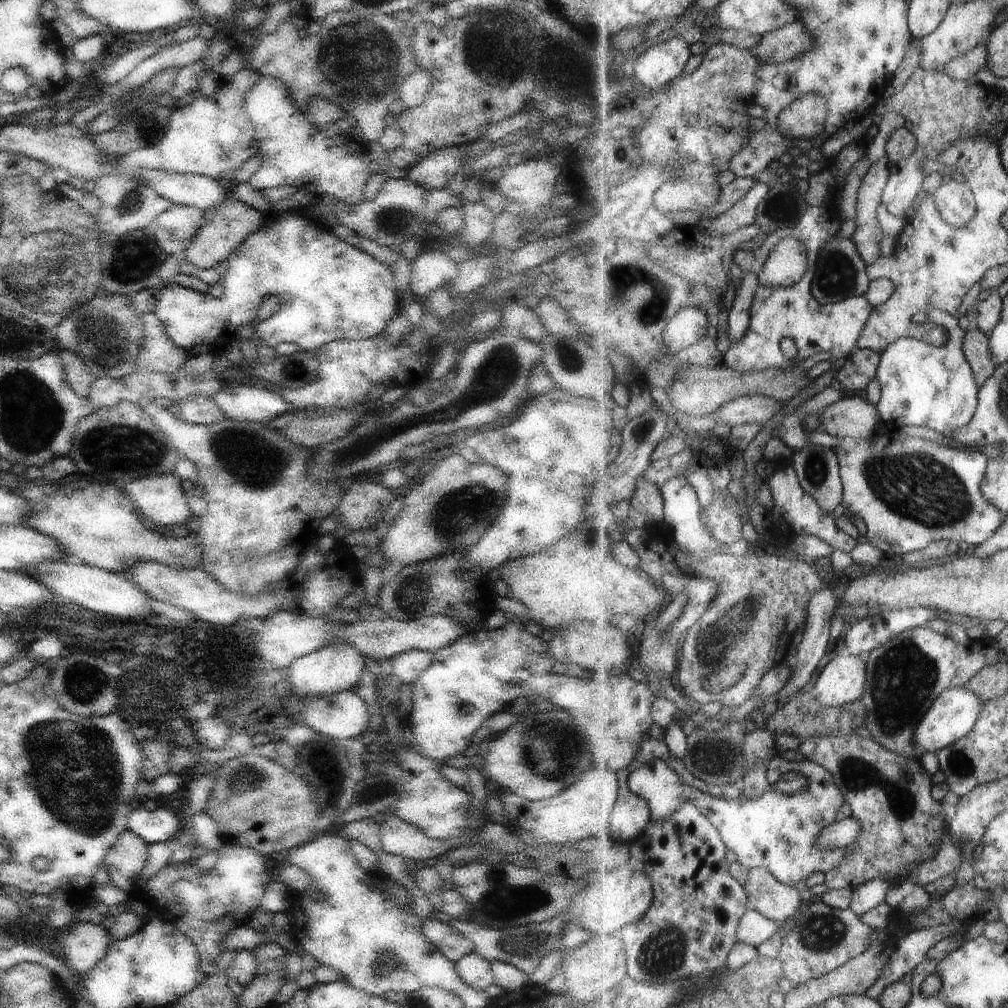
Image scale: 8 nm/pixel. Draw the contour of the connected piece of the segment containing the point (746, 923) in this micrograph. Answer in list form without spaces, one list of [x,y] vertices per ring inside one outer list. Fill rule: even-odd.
[[[749,909],[741,922],[739,942],[746,942],[746,944],[759,948],[764,942],[768,942],[770,938],[774,938],[776,934],[782,932],[782,927],[782,924],[757,909]]]

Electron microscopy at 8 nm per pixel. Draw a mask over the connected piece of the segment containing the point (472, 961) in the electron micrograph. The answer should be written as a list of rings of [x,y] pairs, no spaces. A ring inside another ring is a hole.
[[[477,953],[464,956],[455,966],[464,984],[474,991],[486,991],[495,983],[491,963]]]

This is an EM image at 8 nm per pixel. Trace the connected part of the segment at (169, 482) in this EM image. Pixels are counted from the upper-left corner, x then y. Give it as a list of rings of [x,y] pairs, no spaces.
[[[174,474],[136,478],[126,490],[137,511],[154,526],[195,523],[180,478]]]

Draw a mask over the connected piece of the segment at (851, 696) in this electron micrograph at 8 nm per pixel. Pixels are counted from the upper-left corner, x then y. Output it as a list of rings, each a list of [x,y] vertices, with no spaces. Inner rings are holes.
[[[844,651],[835,657],[824,669],[811,694],[824,706],[846,706],[860,701],[867,690],[867,662],[856,655],[846,655]]]

